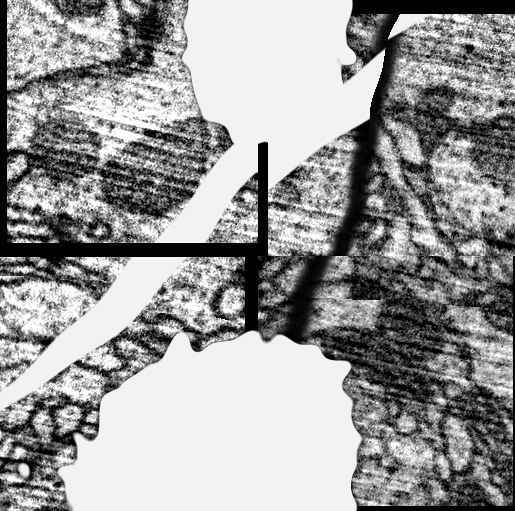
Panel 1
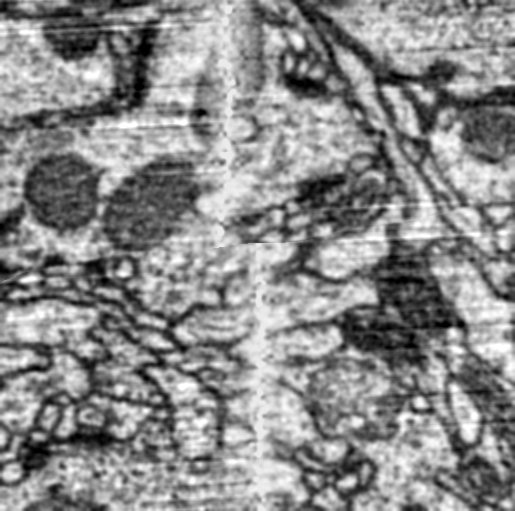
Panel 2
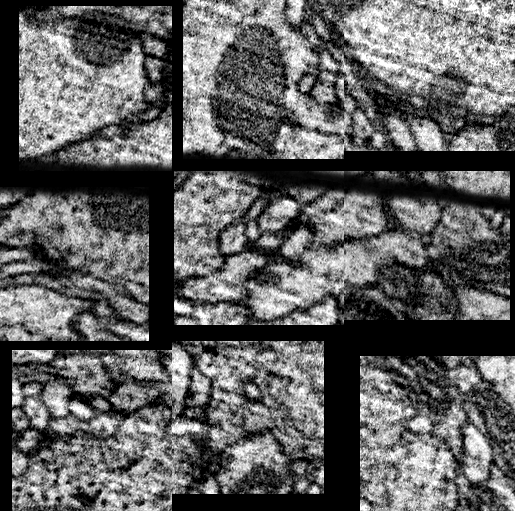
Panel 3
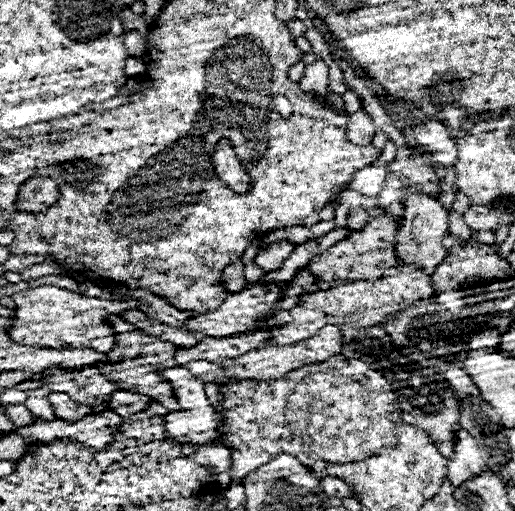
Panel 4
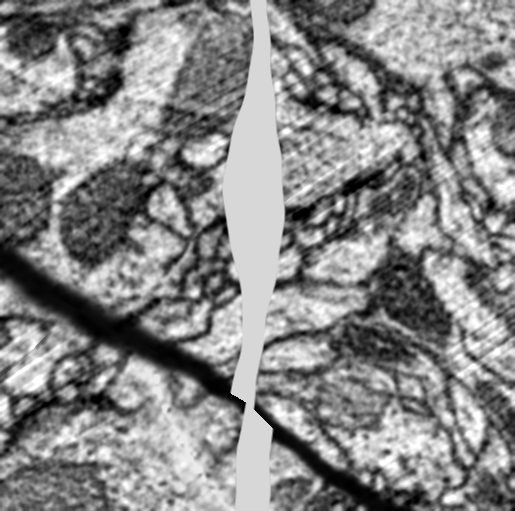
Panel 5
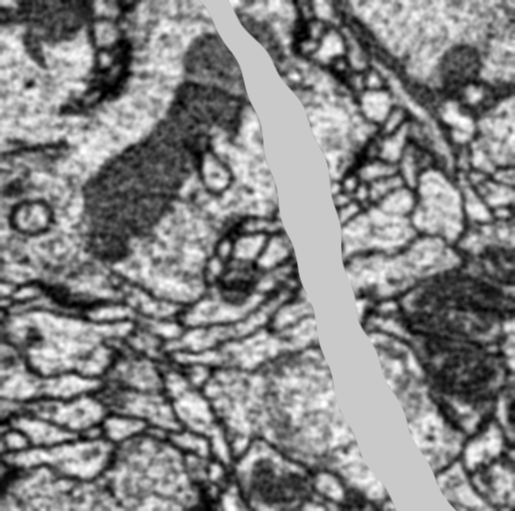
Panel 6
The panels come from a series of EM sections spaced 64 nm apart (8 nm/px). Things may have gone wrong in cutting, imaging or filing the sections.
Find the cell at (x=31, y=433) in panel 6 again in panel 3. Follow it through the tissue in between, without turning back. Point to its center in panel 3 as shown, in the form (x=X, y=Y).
(x=79, y=409)

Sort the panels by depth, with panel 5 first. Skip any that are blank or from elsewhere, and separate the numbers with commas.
5, 2, 1, 3, 4, 6

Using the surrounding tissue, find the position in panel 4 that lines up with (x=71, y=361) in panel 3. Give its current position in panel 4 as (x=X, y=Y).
(x=58, y=367)

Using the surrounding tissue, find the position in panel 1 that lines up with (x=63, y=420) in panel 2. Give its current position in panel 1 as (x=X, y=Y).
(x=64, y=422)

